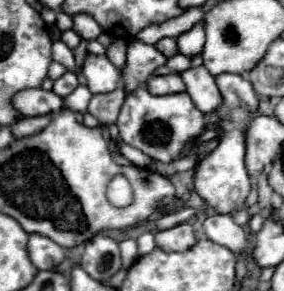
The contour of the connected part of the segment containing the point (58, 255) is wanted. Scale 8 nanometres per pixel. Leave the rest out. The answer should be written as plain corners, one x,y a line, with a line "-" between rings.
32,233
28,239
28,253
30,253
30,261
38,269
54,269
64,261
64,249
52,239
36,233

